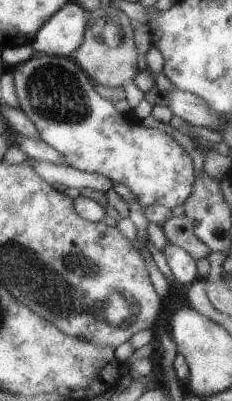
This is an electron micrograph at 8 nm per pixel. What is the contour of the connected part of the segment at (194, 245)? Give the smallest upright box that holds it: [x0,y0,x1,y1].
[160,216,210,261]

